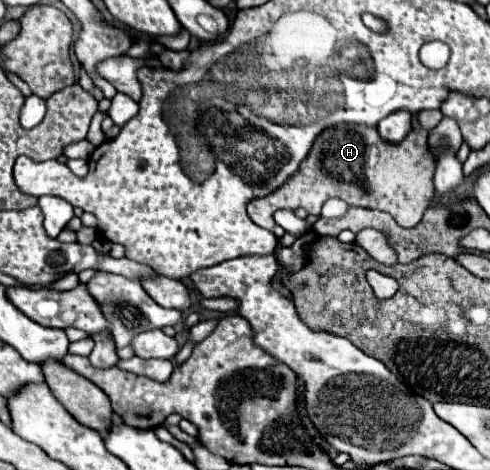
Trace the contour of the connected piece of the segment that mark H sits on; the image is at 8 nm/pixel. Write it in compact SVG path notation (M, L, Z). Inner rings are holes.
M424 110L418 112L418 120L422 130L412 130L406 136L406 142L398 146L390 146L378 138L376 128L370 130L366 126L336 126L334 130L326 130L322 138L310 150L310 158L302 162L302 170L290 184L280 186L274 194L266 198L256 198L250 202L248 216L262 228L274 232L278 236L278 224L274 220L276 210L296 210L304 208L312 216L320 216L320 208L328 198L340 198L348 206L360 208L376 208L388 212L400 226L412 228L412 218L418 220L418 194L422 198L422 186L434 184L434 156L426 142L426 132L434 128L442 120L440 110ZM370 150L378 150L378 162L370 168Z

